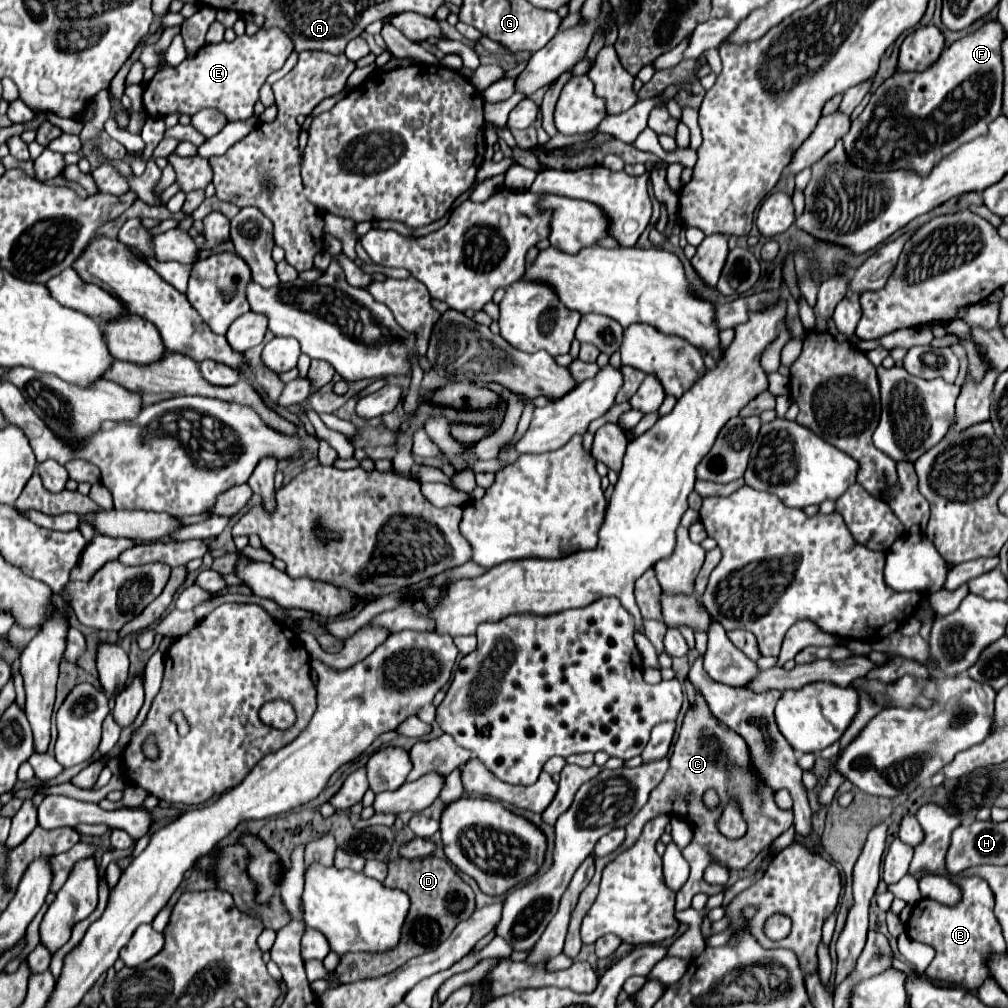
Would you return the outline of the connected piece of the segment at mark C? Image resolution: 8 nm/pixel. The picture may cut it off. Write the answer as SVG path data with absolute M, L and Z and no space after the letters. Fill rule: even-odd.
M696 694L696 700L698 700L698 710L688 710L684 718L684 724L678 734L678 742L670 756L668 772L664 774L662 782L652 790L648 804L628 824L626 840L618 848L618 852L630 848L636 836L640 836L644 824L658 814L676 814L690 824L690 828L694 830L694 840L690 846L682 850L682 856L690 864L690 876L686 884L678 890L676 910L690 908L690 900L698 892L704 892L708 896L714 894L712 886L706 884L702 878L702 872L706 870L708 864L720 860L726 862L730 870L746 868L756 858L756 854L768 844L772 844L772 840L776 840L780 834L784 834L794 820L792 810L776 808L774 792L770 788L764 788L764 784L760 784L758 776L752 772L750 756L748 750L744 748L746 744L742 736L736 736L736 732L724 728L724 724L712 720L712 716L708 716L708 706L704 704L704 698L700 694ZM708 788L714 788L722 800L722 804L716 810L708 810L702 804L702 794ZM728 796L736 796L736 800L740 800L740 806L744 808L744 820L748 824L746 836L738 840L728 840L726 836L720 836L716 828L716 820L720 818L722 806L728 802Z

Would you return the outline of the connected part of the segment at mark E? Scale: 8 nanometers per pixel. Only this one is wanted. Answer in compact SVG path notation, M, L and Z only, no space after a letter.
M260 28L256 34L238 36L234 42L206 44L196 56L186 58L174 68L162 68L146 86L144 110L152 118L164 118L172 112L196 114L202 108L220 108L228 120L246 120L254 114L258 92L266 78L280 70L292 54L294 42L282 28Z

